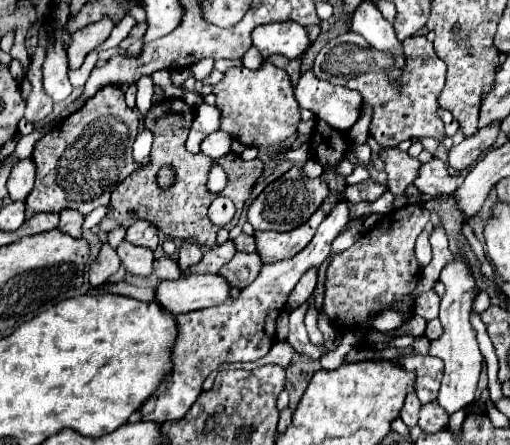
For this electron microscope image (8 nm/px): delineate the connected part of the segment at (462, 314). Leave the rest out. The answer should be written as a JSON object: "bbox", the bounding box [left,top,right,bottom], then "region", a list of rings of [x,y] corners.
{"bbox":[428,251,482,415],"region":[[[460,251],[458,257],[454,257],[440,273],[440,281],[446,287],[444,297],[442,297],[442,305],[440,305],[440,321],[444,325],[444,333],[442,333],[442,337],[430,341],[430,351],[428,351],[430,355],[436,355],[438,359],[442,359],[446,365],[442,387],[438,393],[438,403],[440,403],[440,407],[444,407],[444,411],[448,415],[460,411],[462,407],[468,407],[468,403],[474,401],[478,377],[482,371],[482,353],[478,349],[476,331],[470,325],[470,309],[472,309],[472,303],[478,295],[474,289],[476,281],[472,277],[472,269],[468,265],[468,259],[462,255],[464,255],[464,251]]]}

